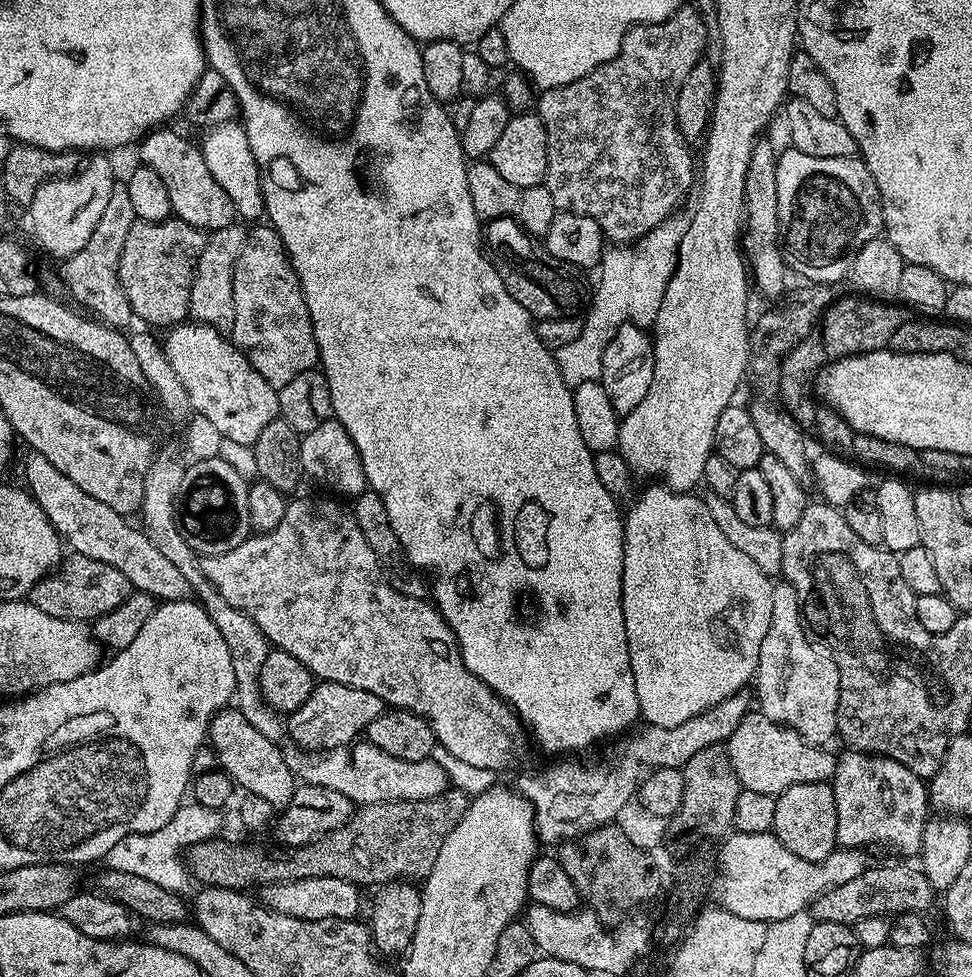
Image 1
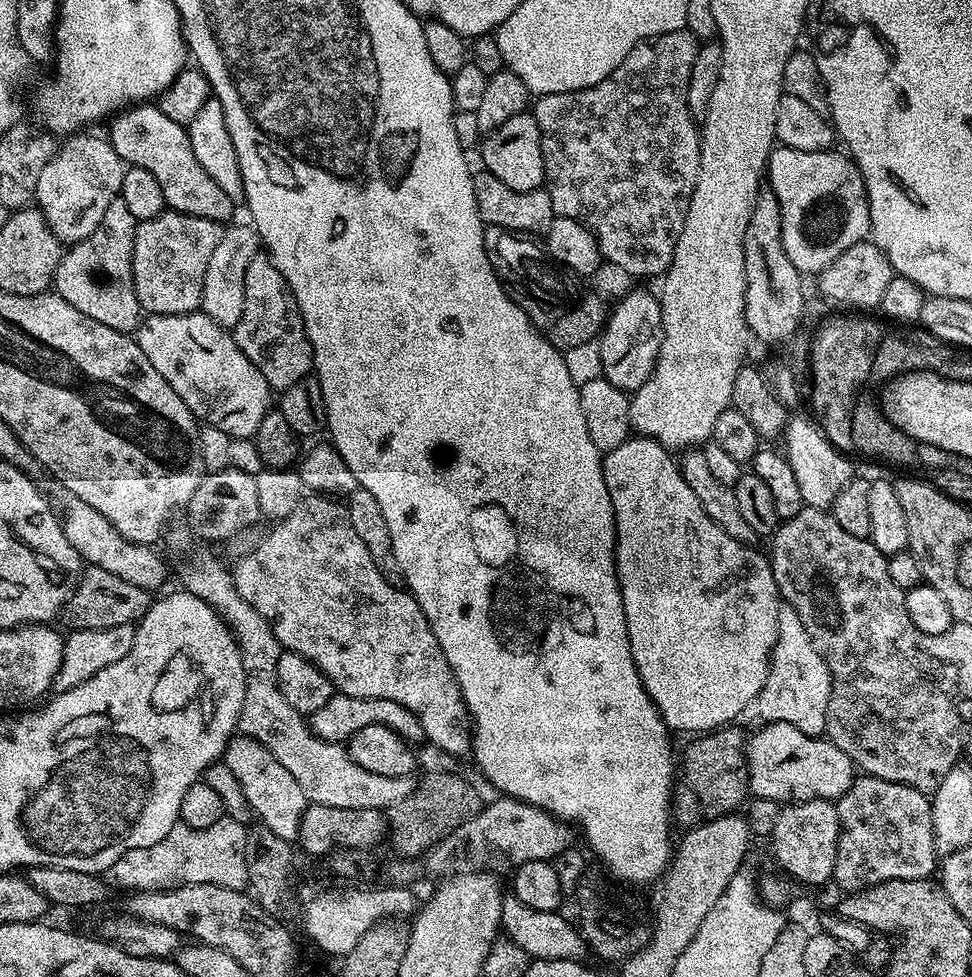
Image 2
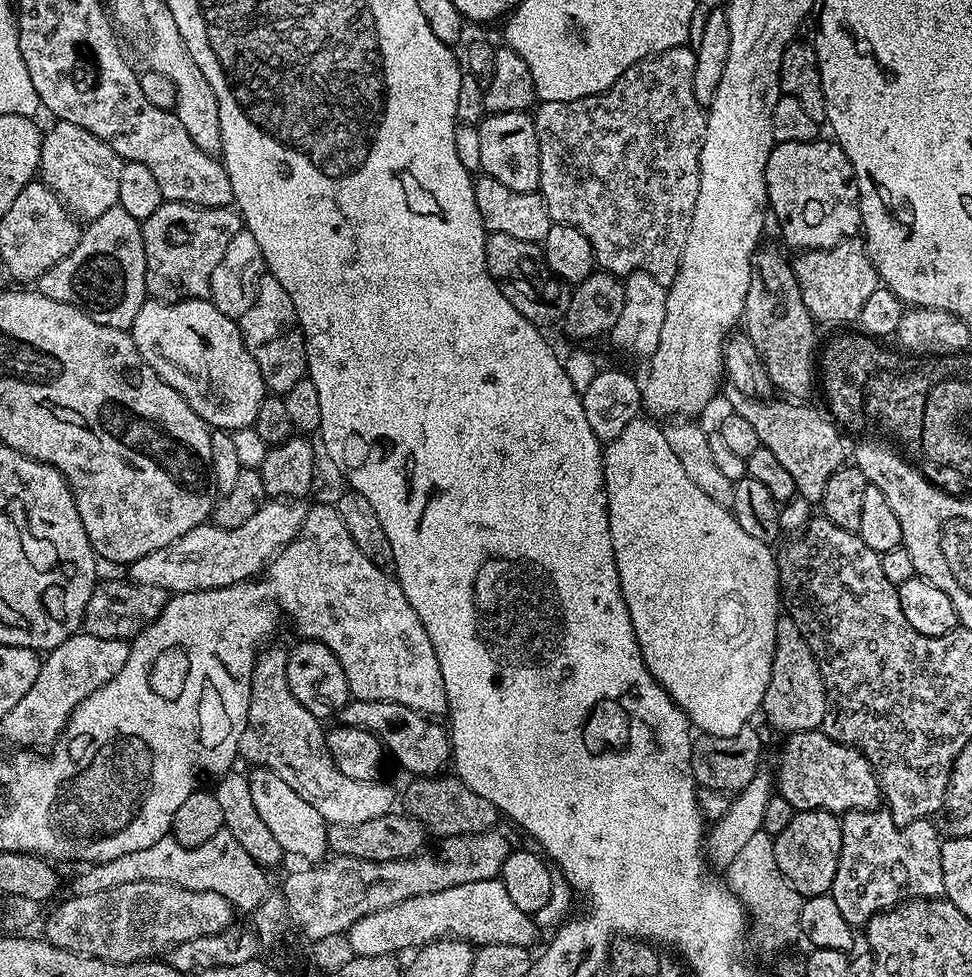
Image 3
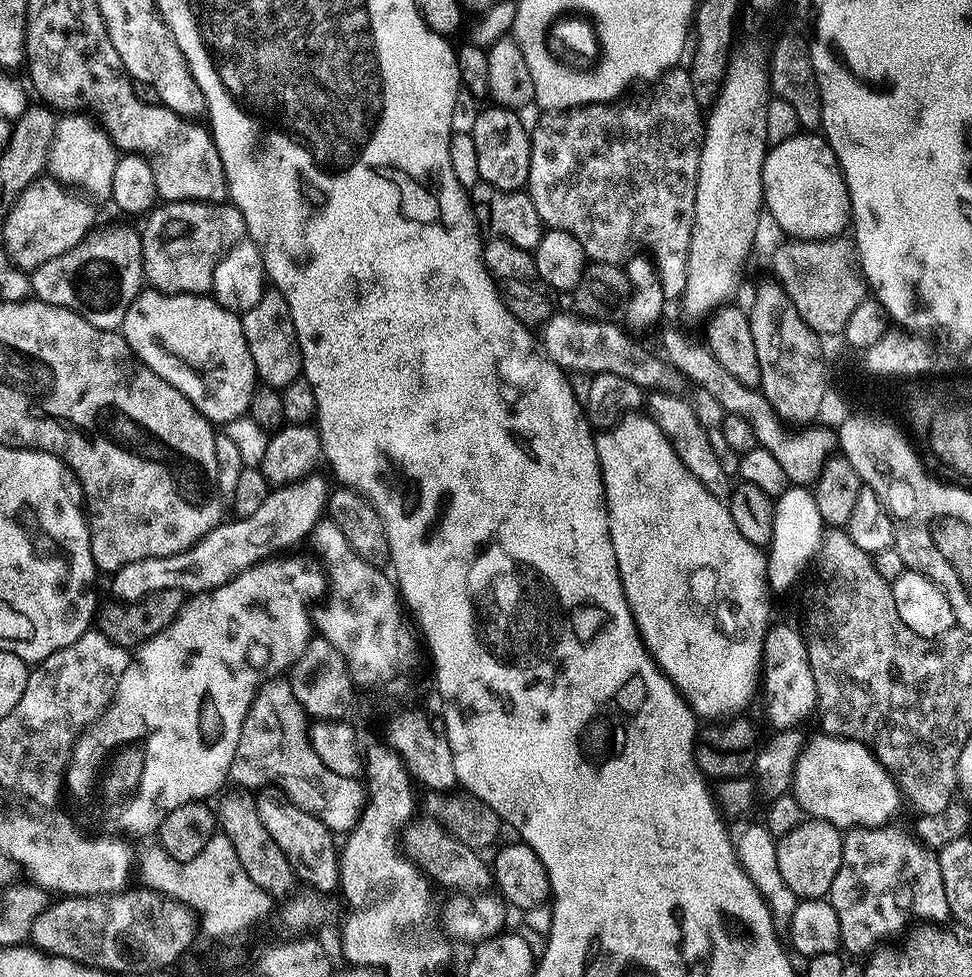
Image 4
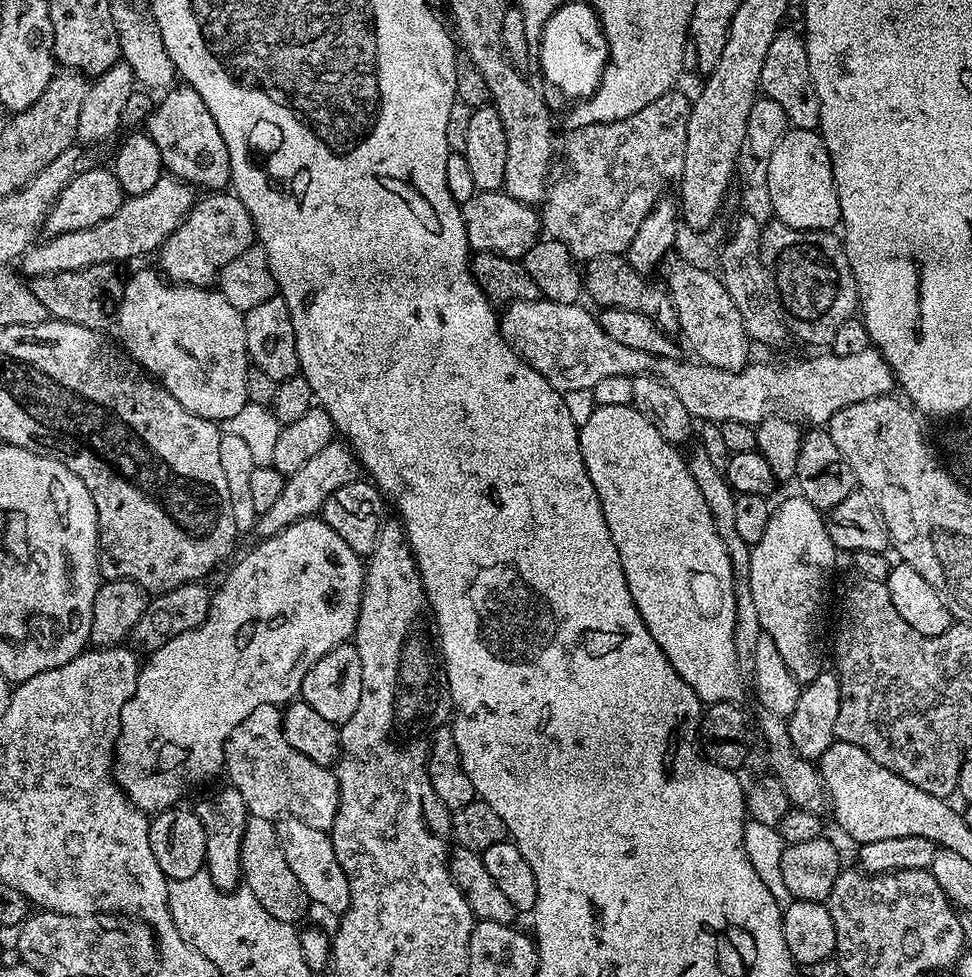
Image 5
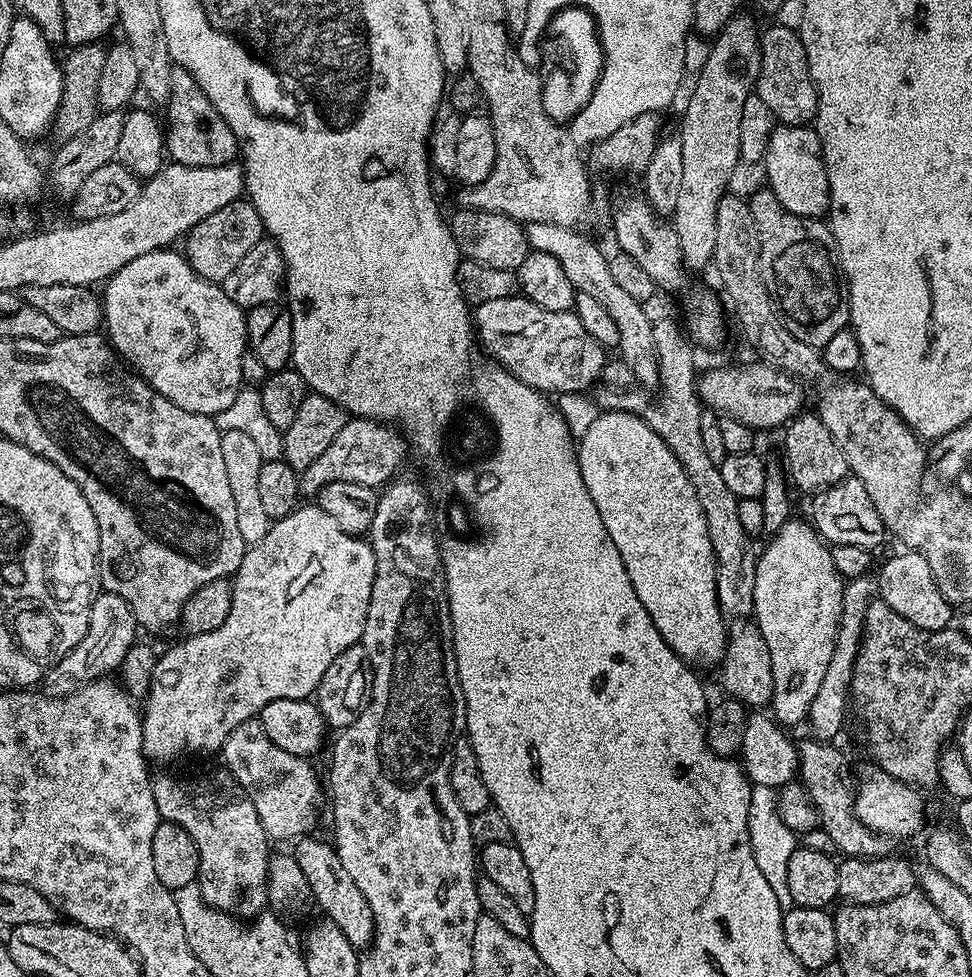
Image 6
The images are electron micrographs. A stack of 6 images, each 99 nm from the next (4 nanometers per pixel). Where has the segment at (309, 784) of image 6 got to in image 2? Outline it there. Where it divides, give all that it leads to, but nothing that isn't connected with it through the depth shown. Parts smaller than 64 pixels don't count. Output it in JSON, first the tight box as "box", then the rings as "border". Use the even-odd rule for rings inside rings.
{"box":[180,554,412,810],"border":[[[206,554],[189,558],[180,570],[183,591],[194,594],[206,602],[224,619],[228,629],[236,638],[236,645],[242,654],[242,670],[246,670],[246,698],[242,702],[242,714],[238,725],[245,736],[254,738],[294,774],[298,786],[313,804],[342,806],[346,810],[387,810],[393,808],[402,798],[412,793],[412,776],[383,776],[372,774],[352,760],[343,743],[323,740],[313,734],[309,721],[300,715],[286,698],[282,698],[278,686],[278,658],[281,646],[270,622],[238,590],[232,581],[231,571],[220,565],[218,559]]]}

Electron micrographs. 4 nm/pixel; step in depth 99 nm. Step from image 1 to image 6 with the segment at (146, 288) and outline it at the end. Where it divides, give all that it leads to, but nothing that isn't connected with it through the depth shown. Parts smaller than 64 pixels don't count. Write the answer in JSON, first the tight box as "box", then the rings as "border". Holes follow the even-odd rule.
{"box":[182,198,265,285],"border":[[[241,198],[230,206],[222,206],[222,210],[214,210],[210,218],[202,218],[198,226],[194,226],[186,237],[188,245],[182,248],[183,255],[188,257],[188,265],[204,280],[212,284],[223,285],[230,274],[234,274],[234,266],[258,246],[260,240],[265,239],[264,223],[254,210],[251,200]]]}

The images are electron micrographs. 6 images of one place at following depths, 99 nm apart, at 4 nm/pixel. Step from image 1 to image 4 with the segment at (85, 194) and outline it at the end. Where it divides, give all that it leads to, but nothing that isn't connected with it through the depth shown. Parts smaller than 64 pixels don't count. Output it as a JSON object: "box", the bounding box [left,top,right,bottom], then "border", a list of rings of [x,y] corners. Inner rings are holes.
{"box":[47,114,118,197],"border":[[[64,114],[56,123],[56,137],[48,155],[47,171],[60,183],[83,190],[89,197],[111,197],[118,149],[111,136],[88,114]]]}

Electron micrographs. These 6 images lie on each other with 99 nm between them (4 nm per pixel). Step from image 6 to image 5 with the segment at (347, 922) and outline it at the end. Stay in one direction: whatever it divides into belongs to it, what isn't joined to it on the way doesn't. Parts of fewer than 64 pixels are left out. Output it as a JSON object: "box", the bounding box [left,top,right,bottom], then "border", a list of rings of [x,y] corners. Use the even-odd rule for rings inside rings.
{"box":[275,814,350,914],"border":[[[288,814],[275,821],[278,842],[290,869],[302,884],[313,905],[321,904],[328,912],[342,914],[350,906],[350,882],[334,854],[332,837],[325,829],[315,828]]]}

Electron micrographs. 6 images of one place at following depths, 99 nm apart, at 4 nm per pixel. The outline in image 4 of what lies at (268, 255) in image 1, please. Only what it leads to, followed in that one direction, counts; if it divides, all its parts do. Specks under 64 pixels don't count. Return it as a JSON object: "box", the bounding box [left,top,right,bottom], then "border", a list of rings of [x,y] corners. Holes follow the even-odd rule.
{"box":[243,290,304,389],"border":[[[265,290],[258,306],[243,313],[246,346],[250,346],[250,358],[254,358],[256,375],[269,388],[284,389],[290,382],[301,379],[304,371],[298,334],[294,330],[294,318],[286,298],[275,290]]]}

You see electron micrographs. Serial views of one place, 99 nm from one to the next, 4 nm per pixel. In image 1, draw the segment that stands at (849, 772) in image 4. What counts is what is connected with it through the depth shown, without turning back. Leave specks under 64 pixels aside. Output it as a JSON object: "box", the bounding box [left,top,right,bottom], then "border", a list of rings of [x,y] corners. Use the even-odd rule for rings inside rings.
{"box":[726,710,837,797],"border":[[[759,710],[749,711],[748,715],[742,718],[738,730],[734,730],[734,734],[730,734],[730,738],[726,742],[726,751],[730,766],[738,778],[741,788],[758,790],[761,794],[770,794],[774,797],[779,796],[781,792],[790,790],[790,786],[831,781],[832,775],[836,772],[837,757],[831,756],[827,747],[806,742],[793,728],[788,728],[784,724],[775,724]]]}

